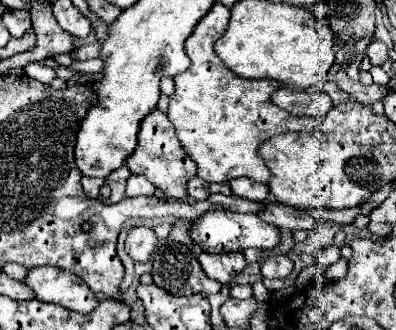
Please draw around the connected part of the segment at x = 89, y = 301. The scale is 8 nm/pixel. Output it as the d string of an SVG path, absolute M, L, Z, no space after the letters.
M39 266L27 274L25 284L33 288L37 300L59 304L79 314L89 314L99 304L99 300L89 290L89 286L69 270Z

